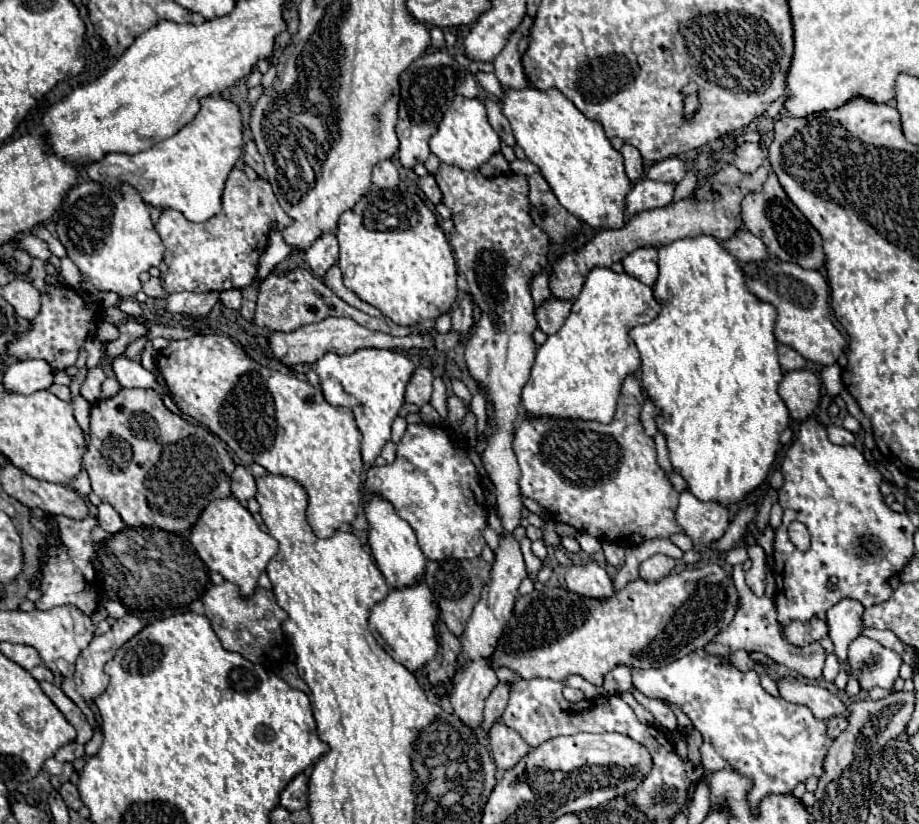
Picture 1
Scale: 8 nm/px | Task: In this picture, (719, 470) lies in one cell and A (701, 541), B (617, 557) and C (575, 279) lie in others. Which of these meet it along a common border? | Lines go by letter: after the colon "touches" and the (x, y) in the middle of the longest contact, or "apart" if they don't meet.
A: touches (706, 499)
B: apart
C: touches (692, 236)

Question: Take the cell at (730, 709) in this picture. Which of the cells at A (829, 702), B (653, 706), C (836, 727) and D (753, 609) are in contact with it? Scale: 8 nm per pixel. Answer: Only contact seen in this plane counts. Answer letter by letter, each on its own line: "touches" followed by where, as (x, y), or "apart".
A: touches (802, 705)
B: touches (650, 696)
C: touches (825, 732)
D: touches (714, 654)

